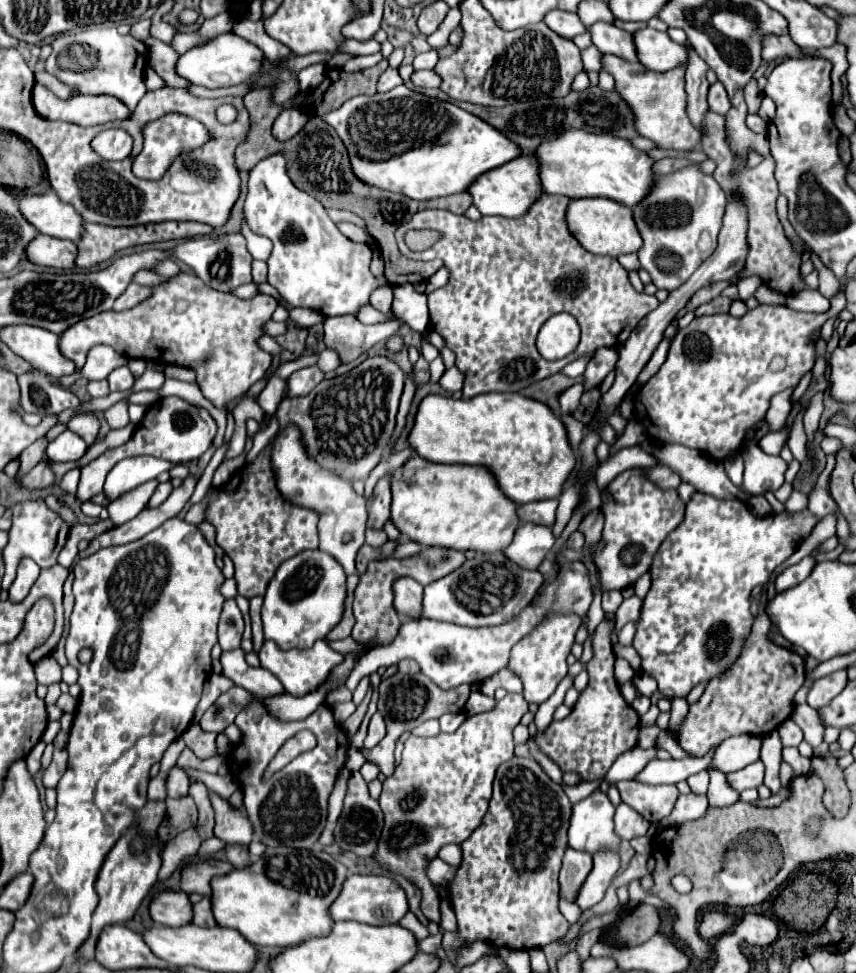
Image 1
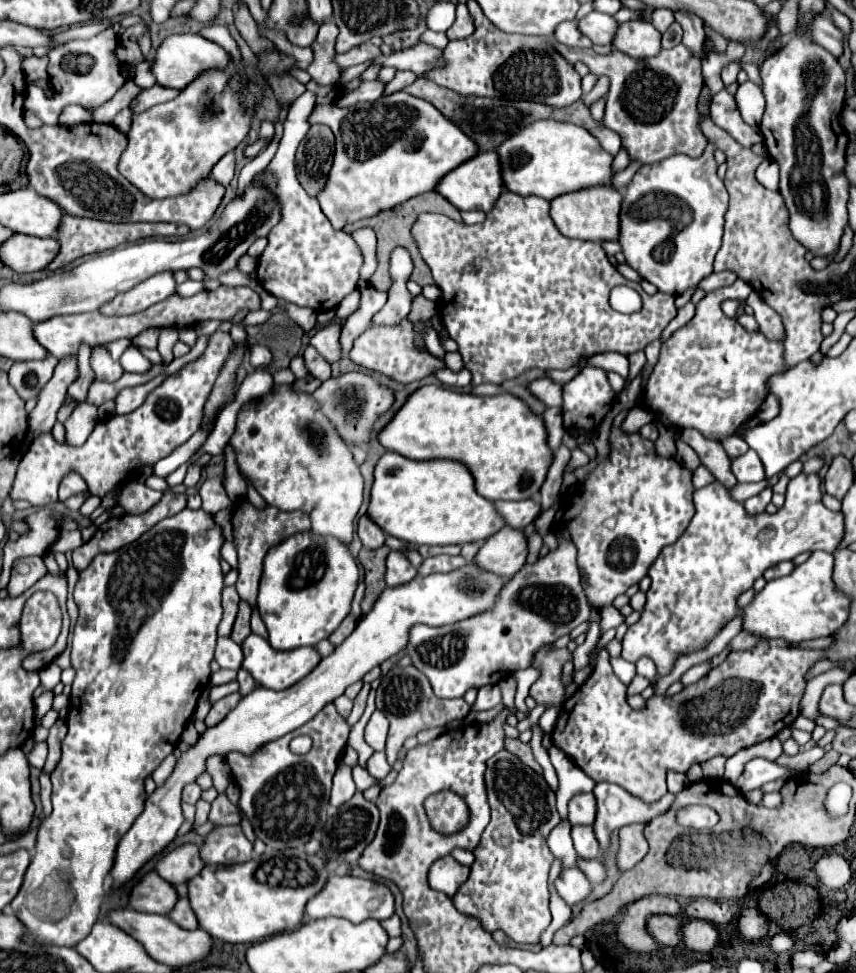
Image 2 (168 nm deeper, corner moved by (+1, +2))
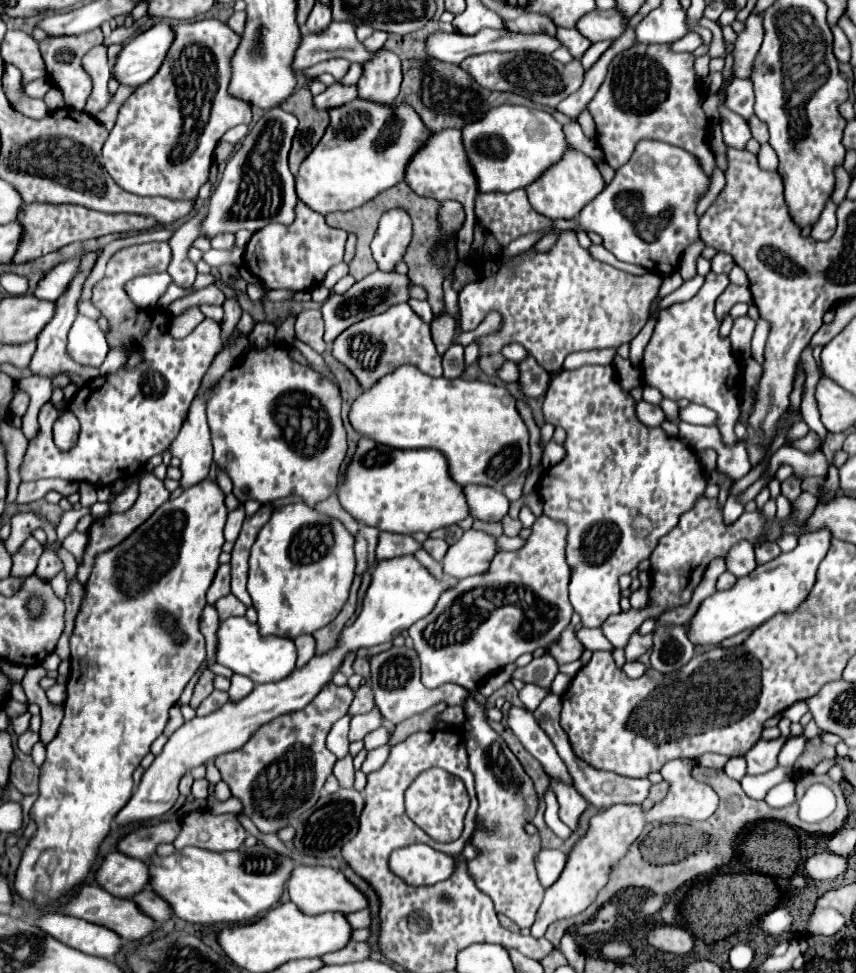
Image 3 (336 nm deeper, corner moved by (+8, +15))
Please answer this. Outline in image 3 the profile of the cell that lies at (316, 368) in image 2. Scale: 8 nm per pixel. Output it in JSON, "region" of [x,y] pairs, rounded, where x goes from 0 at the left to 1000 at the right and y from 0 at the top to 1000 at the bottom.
{"region":[[[355,319],[346,327],[346,347],[355,354],[360,354],[364,360],[376,364],[381,360],[381,354],[376,349],[379,343],[379,331],[374,329],[374,319]]]}

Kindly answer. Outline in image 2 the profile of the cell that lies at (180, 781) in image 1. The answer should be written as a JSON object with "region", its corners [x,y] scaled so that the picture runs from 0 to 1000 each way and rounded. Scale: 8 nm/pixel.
{"region":[[[230,805],[218,807],[216,813],[214,813],[214,823],[221,825],[221,827],[228,827],[232,821],[235,821],[235,809]]]}

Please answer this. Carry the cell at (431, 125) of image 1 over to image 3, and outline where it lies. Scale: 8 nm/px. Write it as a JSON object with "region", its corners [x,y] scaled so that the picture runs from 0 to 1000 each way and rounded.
{"region":[[[414,101],[411,105],[400,107],[397,111],[386,111],[383,117],[386,117],[386,127],[381,132],[381,138],[364,154],[364,158],[353,166],[346,183],[348,203],[379,222],[386,218],[407,218],[421,214],[435,203],[439,203],[444,197],[472,187],[474,171],[505,140],[505,134],[495,127],[495,123],[477,105],[442,107],[435,103]]]}

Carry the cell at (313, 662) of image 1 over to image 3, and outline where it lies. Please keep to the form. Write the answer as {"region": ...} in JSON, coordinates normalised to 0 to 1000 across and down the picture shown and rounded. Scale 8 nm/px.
{"region":[[[266,635],[257,639],[255,650],[255,670],[252,680],[266,684],[271,691],[290,695],[294,701],[322,701],[336,695],[346,684],[346,662],[343,658],[327,654],[306,656],[301,650],[301,641],[292,641],[287,635]]]}

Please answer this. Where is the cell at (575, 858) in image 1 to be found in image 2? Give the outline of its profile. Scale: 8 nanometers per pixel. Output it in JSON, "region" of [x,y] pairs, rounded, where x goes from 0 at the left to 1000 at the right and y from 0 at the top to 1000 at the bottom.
{"region":[[[669,848],[667,850],[667,862],[674,879],[683,883],[697,883],[700,881],[700,866],[693,856],[693,848]]]}

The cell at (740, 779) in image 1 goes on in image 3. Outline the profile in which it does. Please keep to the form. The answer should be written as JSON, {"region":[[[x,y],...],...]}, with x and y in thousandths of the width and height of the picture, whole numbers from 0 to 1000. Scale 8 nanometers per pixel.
{"region":[[[909,758],[909,761],[886,761],[874,773],[871,773],[871,793],[874,795],[893,795],[902,789],[907,789],[907,779],[909,773],[914,769],[914,765],[918,763],[918,758]]]}

